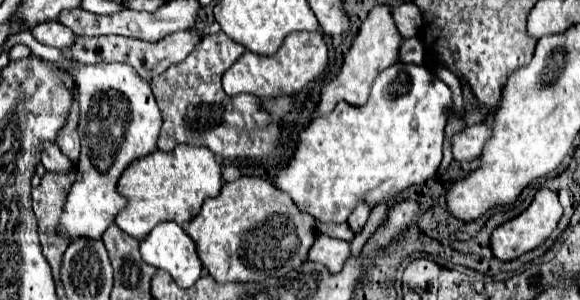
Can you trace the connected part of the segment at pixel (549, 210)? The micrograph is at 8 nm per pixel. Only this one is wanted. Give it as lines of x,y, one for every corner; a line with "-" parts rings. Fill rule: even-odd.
546,188
538,190
536,198
532,200
530,208
528,208
524,214
520,214
518,218
514,218
514,220
510,220
510,222
506,222
506,224
502,224
502,226
498,226
498,228
494,230
492,240
490,240
492,254
494,254
498,260
502,260
502,262
510,262
510,260
514,260
514,258
518,258
518,256
522,256
522,254
526,254
526,252
538,248
538,246
540,246
542,242
546,242
546,240
550,238
550,234
556,230
560,218
562,218
562,206
560,206
560,202
558,202
556,192
546,190

